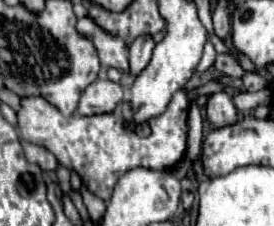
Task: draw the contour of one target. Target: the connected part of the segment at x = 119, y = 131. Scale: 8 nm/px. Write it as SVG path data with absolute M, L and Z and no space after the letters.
M177 91L165 113L149 121L151 135L139 137L135 131L127 129L123 117L115 113L93 117L83 117L75 113L71 117L65 117L43 97L21 97L21 109L17 111L17 129L23 141L49 149L63 167L75 169L81 175L83 183L93 195L109 201L117 179L127 171L135 167L159 171L173 169L173 165L181 161L187 149L187 109L187 95L183 91Z

